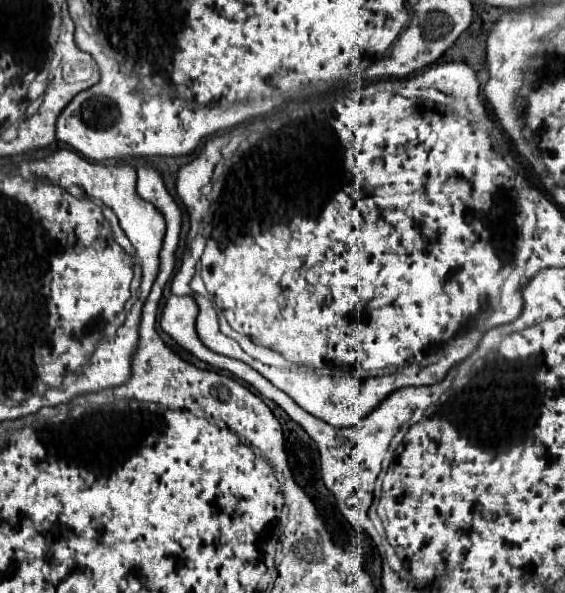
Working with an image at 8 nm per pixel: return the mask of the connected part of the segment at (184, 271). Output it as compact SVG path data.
M188 254L188 256L182 260L182 264L180 264L180 268L178 268L178 272L174 274L172 284L170 284L170 292L172 292L172 294L178 294L178 296L192 296L192 294L194 294L192 288L190 288L190 280L192 280L192 276L194 276L194 266L198 264L198 258L200 258L200 256Z

